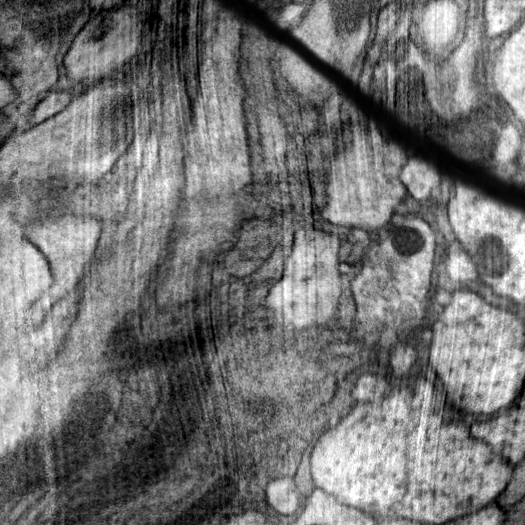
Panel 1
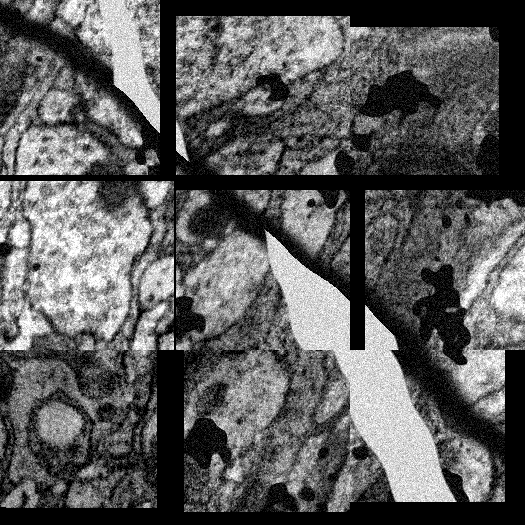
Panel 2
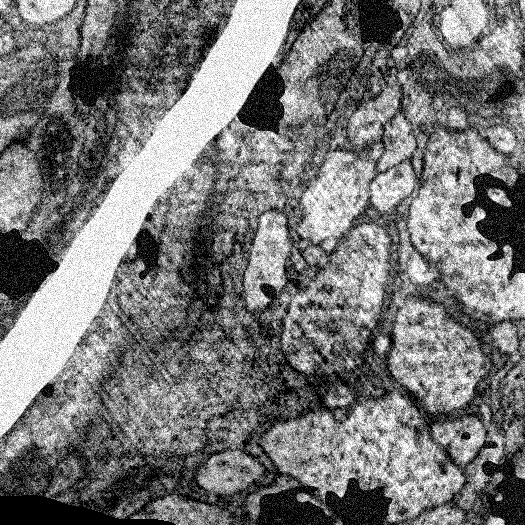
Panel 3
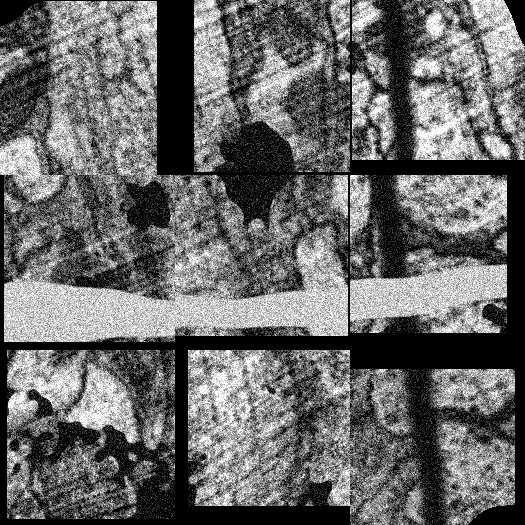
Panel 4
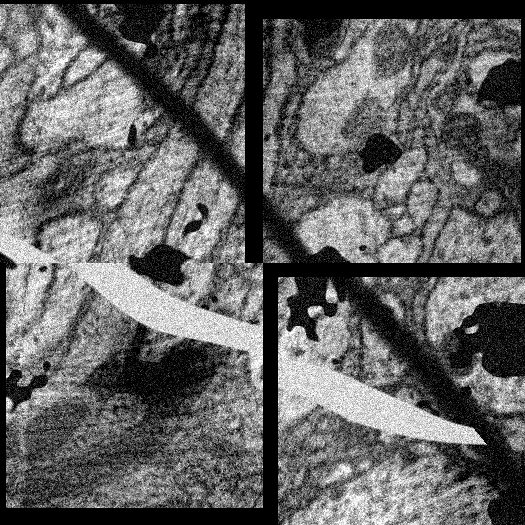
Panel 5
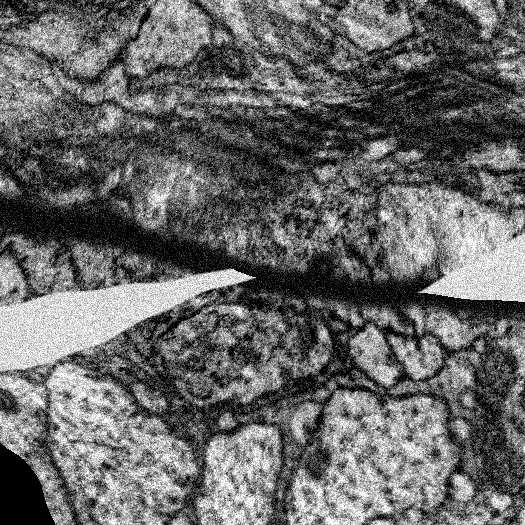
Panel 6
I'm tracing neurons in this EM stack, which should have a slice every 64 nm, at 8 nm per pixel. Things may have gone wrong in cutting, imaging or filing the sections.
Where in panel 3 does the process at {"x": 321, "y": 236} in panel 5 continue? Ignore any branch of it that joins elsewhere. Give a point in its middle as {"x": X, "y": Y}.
{"x": 340, "y": 193}

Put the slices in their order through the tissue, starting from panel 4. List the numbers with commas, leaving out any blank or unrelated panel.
4, 3, 6, 2, 1, 5

